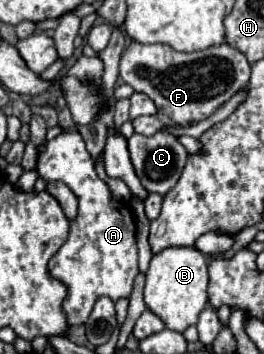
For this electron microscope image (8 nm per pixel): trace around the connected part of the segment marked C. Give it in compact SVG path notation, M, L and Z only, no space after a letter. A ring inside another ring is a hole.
M160 130L154 136L144 136L144 134L132 134L132 138L128 140L128 150L130 150L130 158L136 170L138 180L142 182L142 186L146 188L146 192L150 194L160 194L164 196L166 192L170 192L174 188L174 184L180 178L182 166L186 164L188 152L186 148L176 140L176 136Z

